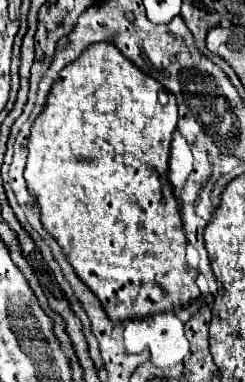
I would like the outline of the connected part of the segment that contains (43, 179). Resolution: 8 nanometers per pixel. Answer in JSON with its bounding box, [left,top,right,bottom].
[24,42,200,324]

